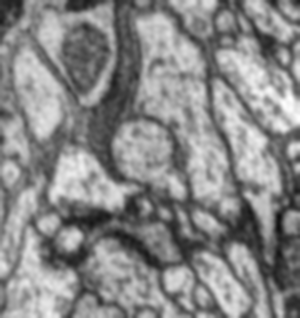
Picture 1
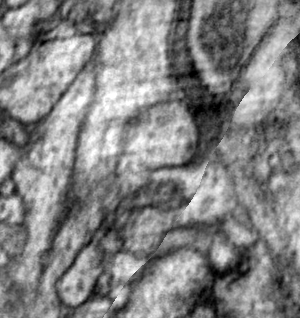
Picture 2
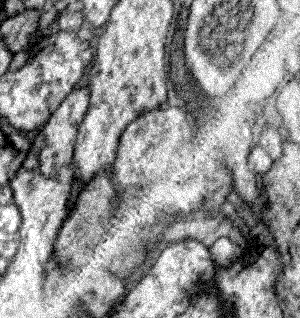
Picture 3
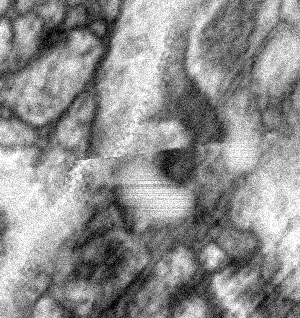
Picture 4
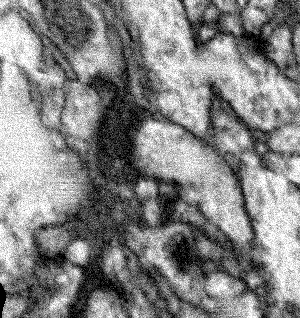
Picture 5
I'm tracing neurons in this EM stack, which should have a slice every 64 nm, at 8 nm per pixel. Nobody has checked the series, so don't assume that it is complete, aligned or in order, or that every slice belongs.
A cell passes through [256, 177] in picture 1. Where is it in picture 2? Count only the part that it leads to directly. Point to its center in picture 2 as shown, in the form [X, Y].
[43, 174]

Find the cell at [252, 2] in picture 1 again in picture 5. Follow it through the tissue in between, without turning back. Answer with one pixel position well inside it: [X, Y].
[280, 48]

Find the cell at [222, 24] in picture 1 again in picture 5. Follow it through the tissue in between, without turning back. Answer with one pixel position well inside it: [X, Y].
[233, 24]

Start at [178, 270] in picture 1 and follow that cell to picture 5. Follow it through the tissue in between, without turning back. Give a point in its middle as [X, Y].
[220, 286]

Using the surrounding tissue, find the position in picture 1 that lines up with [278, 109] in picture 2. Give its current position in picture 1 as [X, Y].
[12, 95]

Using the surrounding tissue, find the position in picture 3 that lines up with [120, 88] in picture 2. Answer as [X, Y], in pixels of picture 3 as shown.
[118, 96]

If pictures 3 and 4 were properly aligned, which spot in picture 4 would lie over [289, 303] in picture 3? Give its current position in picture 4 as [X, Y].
[278, 308]

